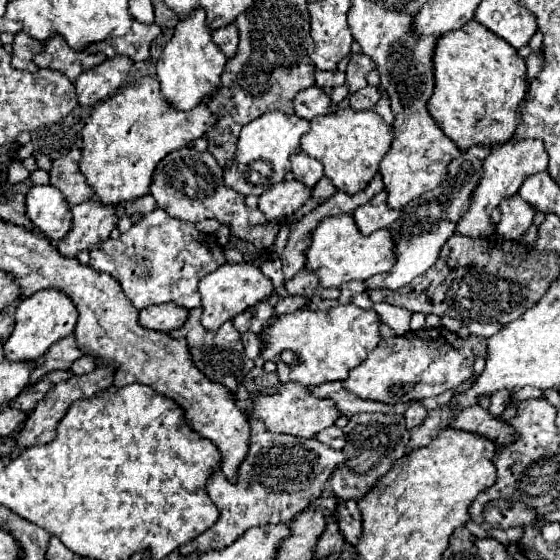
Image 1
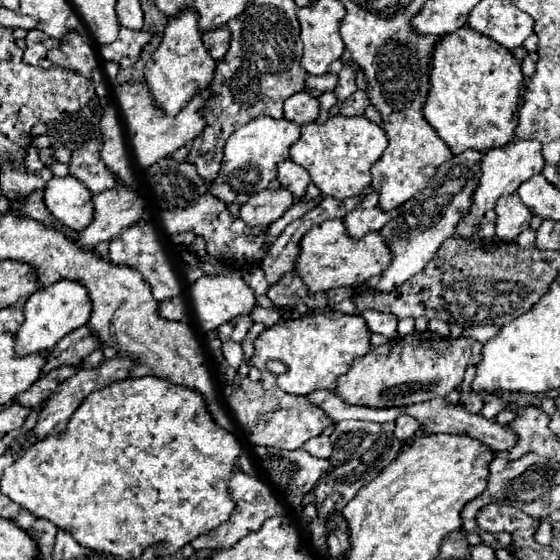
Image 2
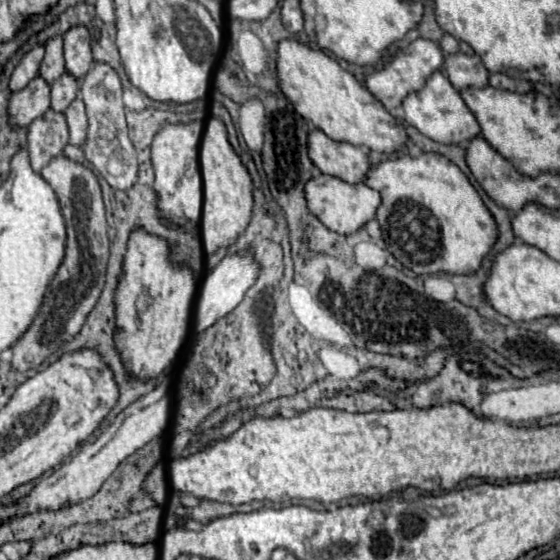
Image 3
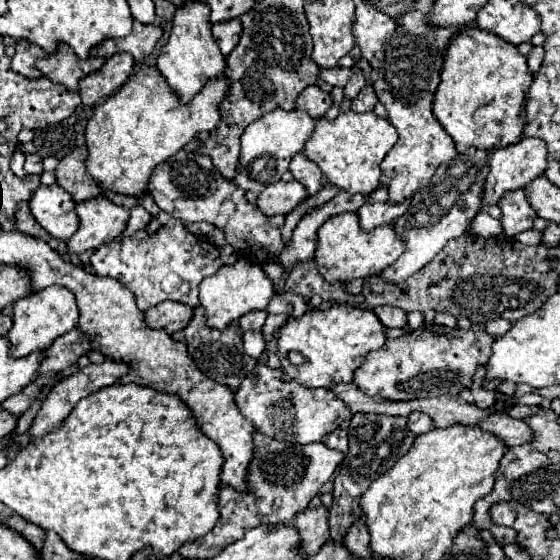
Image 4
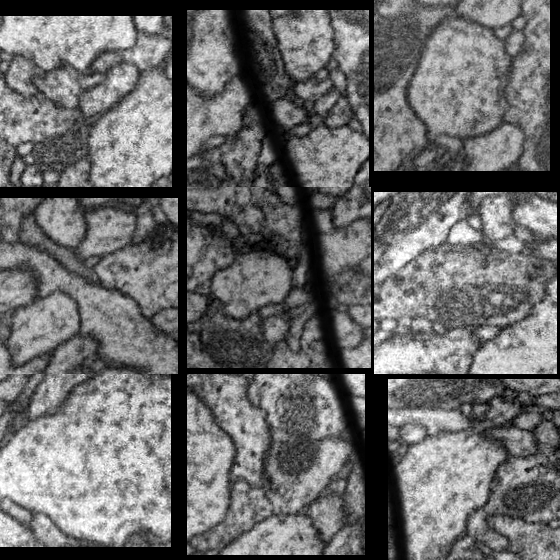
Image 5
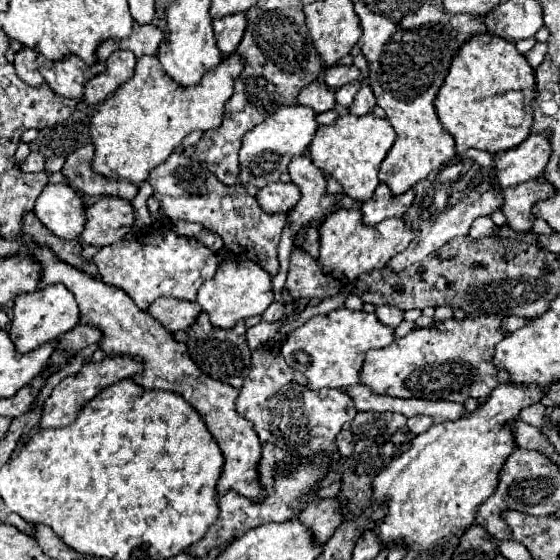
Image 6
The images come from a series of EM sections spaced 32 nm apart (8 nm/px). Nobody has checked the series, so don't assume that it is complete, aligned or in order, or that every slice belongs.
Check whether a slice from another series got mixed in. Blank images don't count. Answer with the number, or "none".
3

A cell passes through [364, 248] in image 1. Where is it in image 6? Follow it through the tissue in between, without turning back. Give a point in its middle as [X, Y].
[348, 248]

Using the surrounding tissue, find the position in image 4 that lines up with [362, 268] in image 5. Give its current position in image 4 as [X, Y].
[389, 269]

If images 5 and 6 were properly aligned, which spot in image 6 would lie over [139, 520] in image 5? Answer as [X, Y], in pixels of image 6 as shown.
[141, 536]

